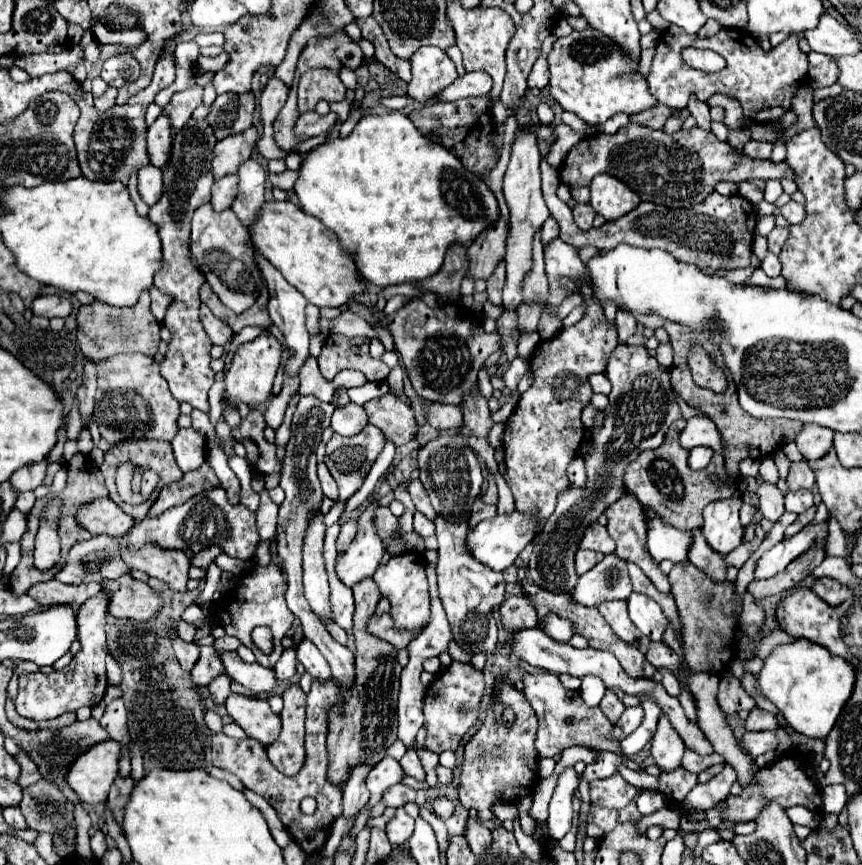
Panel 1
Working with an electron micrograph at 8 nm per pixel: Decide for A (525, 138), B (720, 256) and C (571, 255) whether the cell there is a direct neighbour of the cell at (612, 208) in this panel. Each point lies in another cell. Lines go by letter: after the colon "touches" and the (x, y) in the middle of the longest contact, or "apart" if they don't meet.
A: apart
B: touches (624, 214)
C: apart

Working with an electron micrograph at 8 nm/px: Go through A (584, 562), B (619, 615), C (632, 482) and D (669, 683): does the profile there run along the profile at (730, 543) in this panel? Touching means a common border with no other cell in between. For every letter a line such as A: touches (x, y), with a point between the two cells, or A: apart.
A: apart
B: apart
C: touches (711, 502)
D: apart

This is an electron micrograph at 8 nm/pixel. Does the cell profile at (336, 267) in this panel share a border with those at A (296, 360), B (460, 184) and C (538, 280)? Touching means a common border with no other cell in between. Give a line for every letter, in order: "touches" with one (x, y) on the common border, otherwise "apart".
A: touches (282, 275)
B: touches (336, 236)
C: apart

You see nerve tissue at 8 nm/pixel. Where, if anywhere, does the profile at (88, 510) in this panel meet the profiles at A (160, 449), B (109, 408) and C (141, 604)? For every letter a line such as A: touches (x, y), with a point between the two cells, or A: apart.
A: touches (121, 508)
B: apart
C: apart

